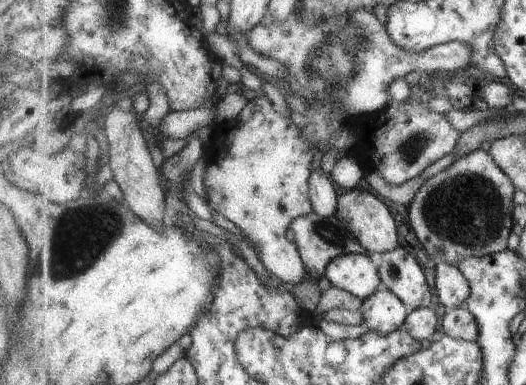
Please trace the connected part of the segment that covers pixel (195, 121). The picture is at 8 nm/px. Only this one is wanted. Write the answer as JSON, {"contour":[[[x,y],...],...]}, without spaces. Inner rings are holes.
{"contour":[[[217,104],[212,108],[196,108],[188,111],[174,111],[163,119],[158,135],[172,139],[186,139],[199,127],[211,125],[215,121]]]}

